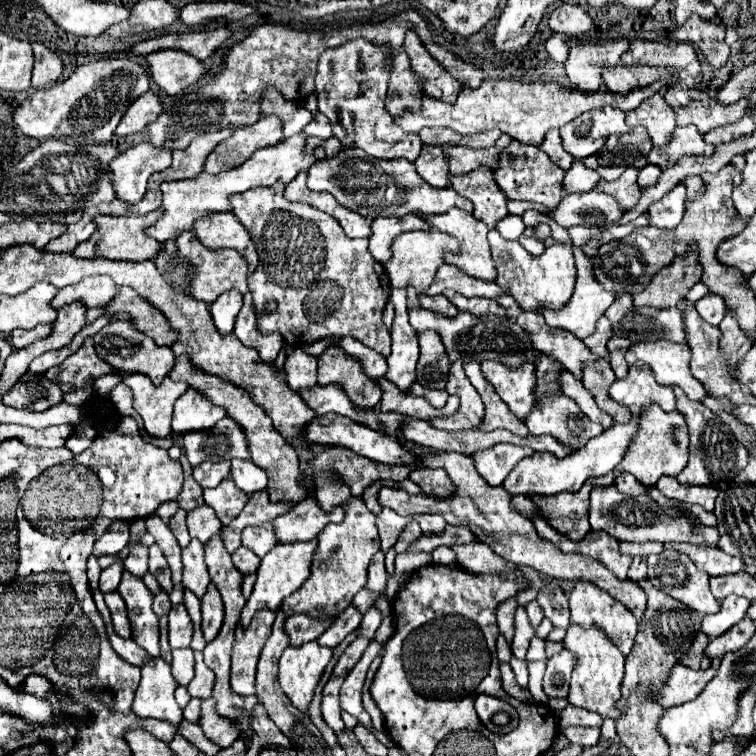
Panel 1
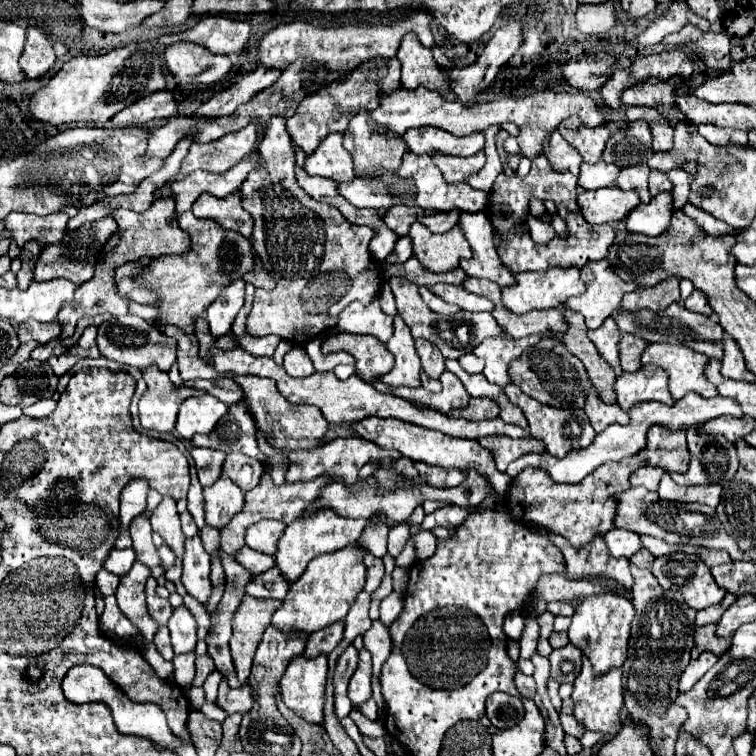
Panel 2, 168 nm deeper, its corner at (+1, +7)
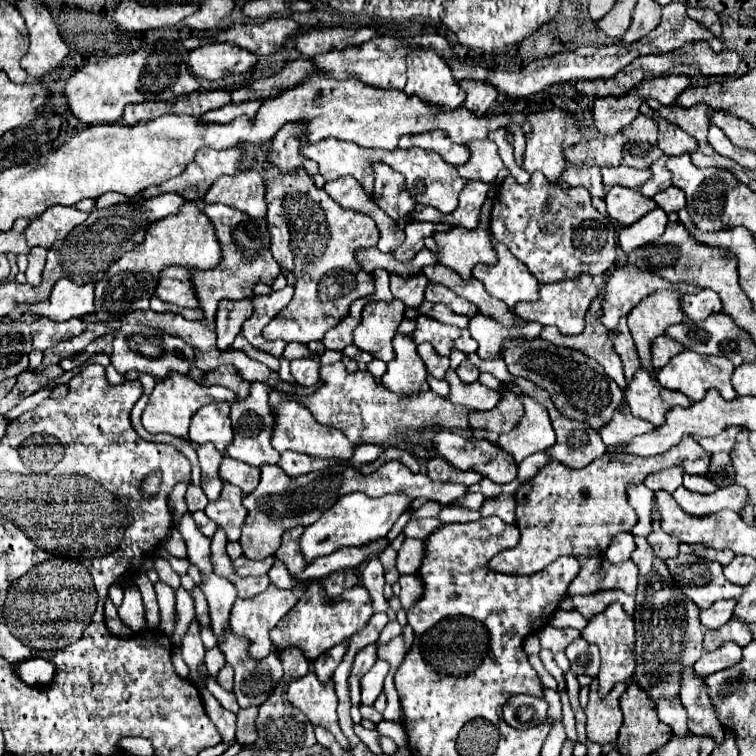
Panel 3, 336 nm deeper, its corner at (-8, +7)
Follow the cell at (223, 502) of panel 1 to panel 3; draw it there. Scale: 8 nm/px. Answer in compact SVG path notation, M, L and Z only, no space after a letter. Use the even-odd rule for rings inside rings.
M224 483L220 497L216 501L210 501L204 509L204 513L216 525L220 525L226 531L228 539L232 539L232 541L240 539L240 525L244 523L244 519L248 515L246 507L242 505L242 499L244 499L244 493L240 493L240 489L236 489L236 485Z

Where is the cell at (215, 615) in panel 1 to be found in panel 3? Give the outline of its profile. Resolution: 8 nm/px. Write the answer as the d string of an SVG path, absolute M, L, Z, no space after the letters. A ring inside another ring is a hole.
M238 557L236 561L232 561L232 565L234 565L234 573L238 577L248 577L248 575L256 575L258 577L258 575L266 575L268 573L272 561L274 561L274 557L264 559L264 561L252 561L248 557Z

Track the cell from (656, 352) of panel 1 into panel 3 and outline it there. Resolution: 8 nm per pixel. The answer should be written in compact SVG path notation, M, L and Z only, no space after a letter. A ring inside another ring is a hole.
M684 349L684 351L676 353L668 361L668 365L664 365L658 371L658 381L668 389L676 389L676 391L684 393L690 401L700 401L700 397L704 397L704 393L708 389L716 389L724 399L732 401L736 397L736 391L730 383L732 369L734 369L734 365L732 365L732 361L728 361L728 357L704 357L700 353Z

